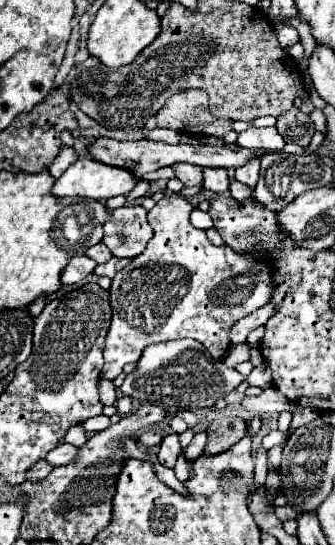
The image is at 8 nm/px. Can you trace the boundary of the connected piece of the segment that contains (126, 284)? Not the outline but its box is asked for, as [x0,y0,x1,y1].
[105,195,275,359]

